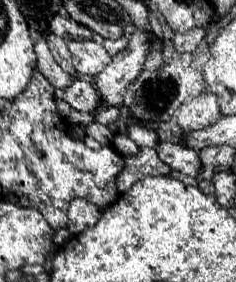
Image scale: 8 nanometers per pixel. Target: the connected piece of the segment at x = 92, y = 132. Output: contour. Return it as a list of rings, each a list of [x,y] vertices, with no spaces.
[[[88,124],[86,126],[86,134],[90,136],[90,138],[94,138],[94,140],[98,140],[100,144],[104,144],[104,146],[110,146],[110,128],[108,126],[104,126],[104,124]]]

